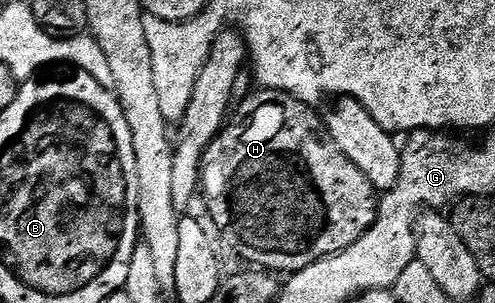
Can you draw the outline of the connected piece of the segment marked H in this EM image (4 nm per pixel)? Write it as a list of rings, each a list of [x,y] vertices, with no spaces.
[[[257,88],[255,92],[240,106],[235,106],[236,122],[233,125],[232,122],[225,124],[220,134],[205,149],[202,162],[202,197],[204,193],[205,199],[208,200],[208,213],[212,216],[213,223],[220,228],[221,235],[236,248],[238,256],[249,261],[249,266],[275,271],[280,275],[291,275],[297,269],[313,265],[318,259],[329,257],[331,253],[341,253],[343,249],[354,244],[376,221],[378,191],[372,186],[370,179],[366,179],[366,175],[362,175],[362,171],[358,171],[358,167],[354,167],[354,163],[350,163],[350,159],[342,155],[338,143],[334,143],[334,139],[328,133],[327,124],[322,120],[321,114],[320,117],[316,114],[317,110],[313,106],[277,89]]]

